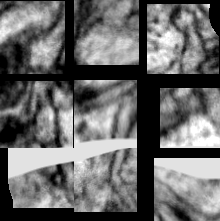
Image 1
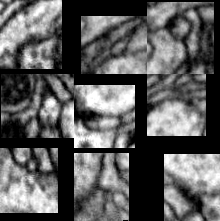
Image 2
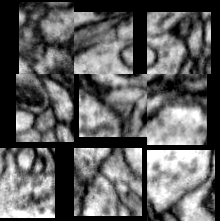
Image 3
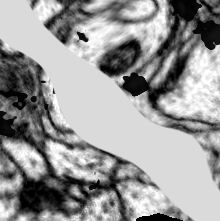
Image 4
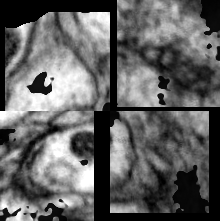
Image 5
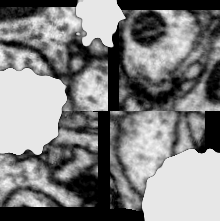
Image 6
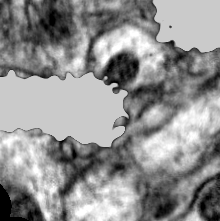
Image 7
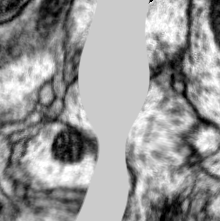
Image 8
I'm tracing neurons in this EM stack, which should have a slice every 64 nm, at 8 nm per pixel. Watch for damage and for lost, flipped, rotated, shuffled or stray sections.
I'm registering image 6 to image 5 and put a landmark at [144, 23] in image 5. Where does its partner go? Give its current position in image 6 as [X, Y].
[40, 53]

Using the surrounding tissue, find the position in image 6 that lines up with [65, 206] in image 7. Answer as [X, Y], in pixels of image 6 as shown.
[30, 46]

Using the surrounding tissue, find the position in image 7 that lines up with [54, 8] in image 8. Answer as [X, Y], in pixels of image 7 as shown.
[161, 200]

